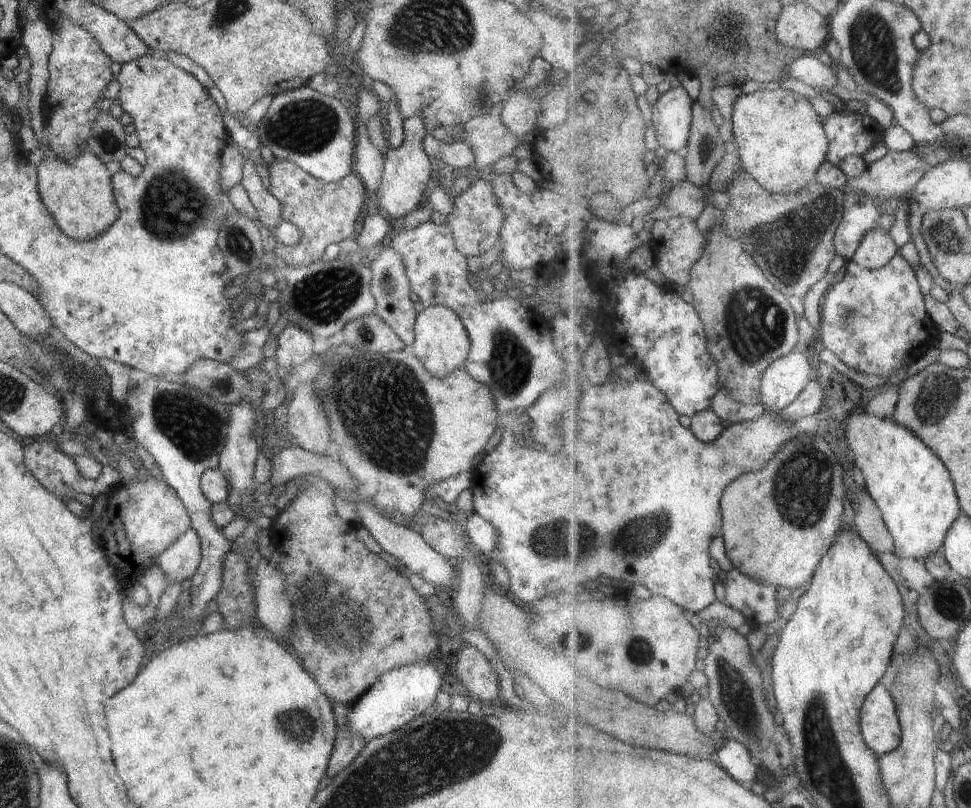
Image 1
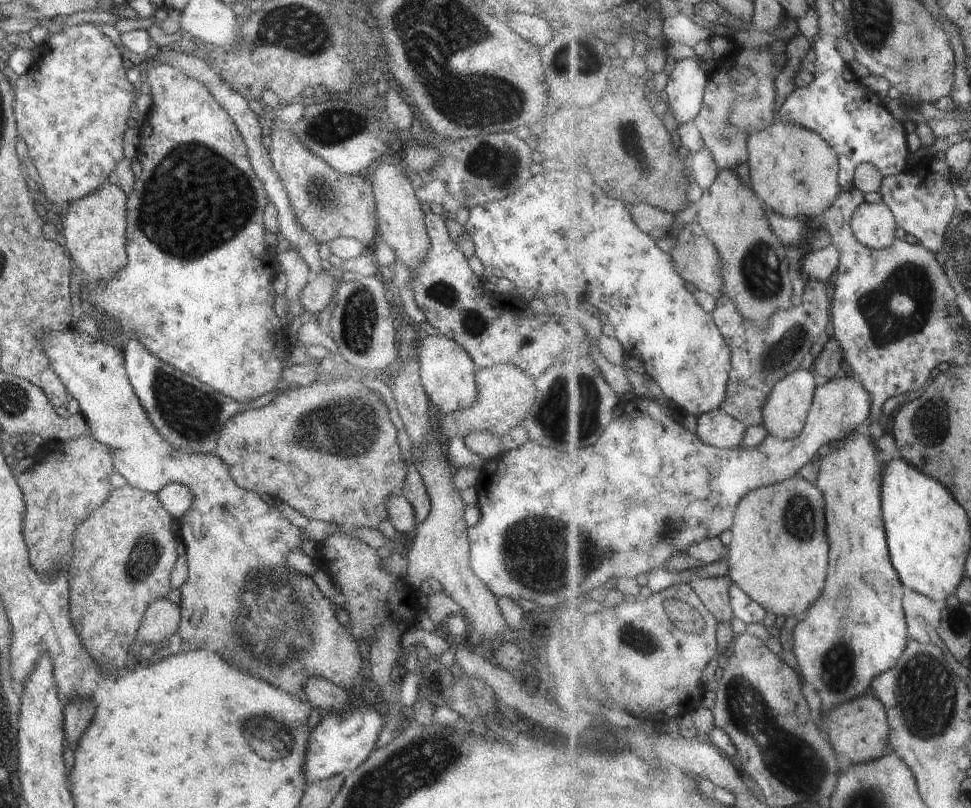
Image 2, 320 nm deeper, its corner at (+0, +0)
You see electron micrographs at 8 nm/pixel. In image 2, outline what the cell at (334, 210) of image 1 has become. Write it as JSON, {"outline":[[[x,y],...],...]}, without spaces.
{"outline":[[[271,121],[269,155],[272,166],[288,193],[296,220],[318,244],[340,237],[352,237],[364,246],[372,246],[377,232],[377,208],[368,173],[340,174],[319,156],[313,155],[289,126]]]}

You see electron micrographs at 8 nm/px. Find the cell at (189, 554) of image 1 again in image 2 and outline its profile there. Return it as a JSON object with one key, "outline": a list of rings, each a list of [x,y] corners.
{"outline":[[[164,599],[154,601],[145,612],[138,627],[135,642],[141,646],[154,644],[159,647],[177,632],[181,623],[181,612],[178,605]]]}

